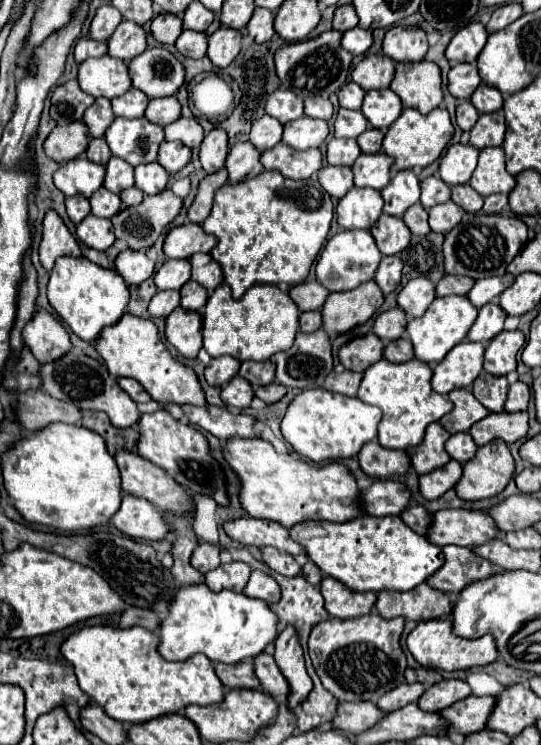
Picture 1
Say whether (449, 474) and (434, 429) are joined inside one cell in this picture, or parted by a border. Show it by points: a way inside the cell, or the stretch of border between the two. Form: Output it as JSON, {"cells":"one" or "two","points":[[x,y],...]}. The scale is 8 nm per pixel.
{"cells":"two","points":[[420,475],[431,473],[436,469],[440,469],[440,467],[444,467],[444,465],[447,465],[451,461],[451,459]]}

